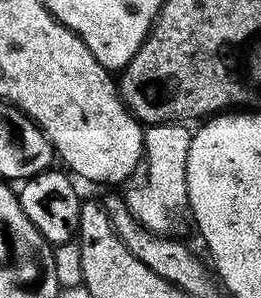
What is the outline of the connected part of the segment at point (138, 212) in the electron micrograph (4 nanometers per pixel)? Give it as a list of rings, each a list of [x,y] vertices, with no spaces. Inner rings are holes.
[[[182,122],[151,124],[145,129],[144,159],[140,170],[135,172],[125,185],[124,199],[130,213],[149,232],[177,233],[174,231],[178,228],[178,215],[187,211],[186,167],[188,166],[188,146],[191,135],[191,129]]]

